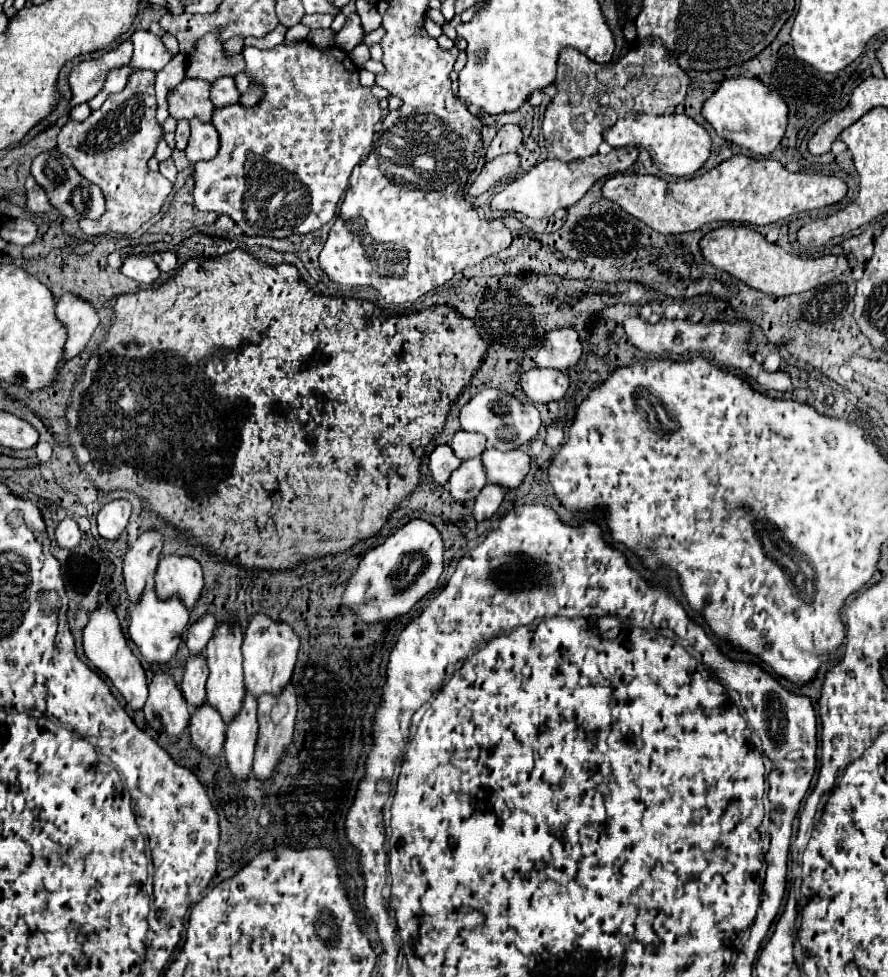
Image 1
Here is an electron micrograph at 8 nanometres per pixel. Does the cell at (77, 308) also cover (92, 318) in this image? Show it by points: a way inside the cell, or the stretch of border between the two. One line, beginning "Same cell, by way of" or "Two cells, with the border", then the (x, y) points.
Same cell, by way of (85, 313)

